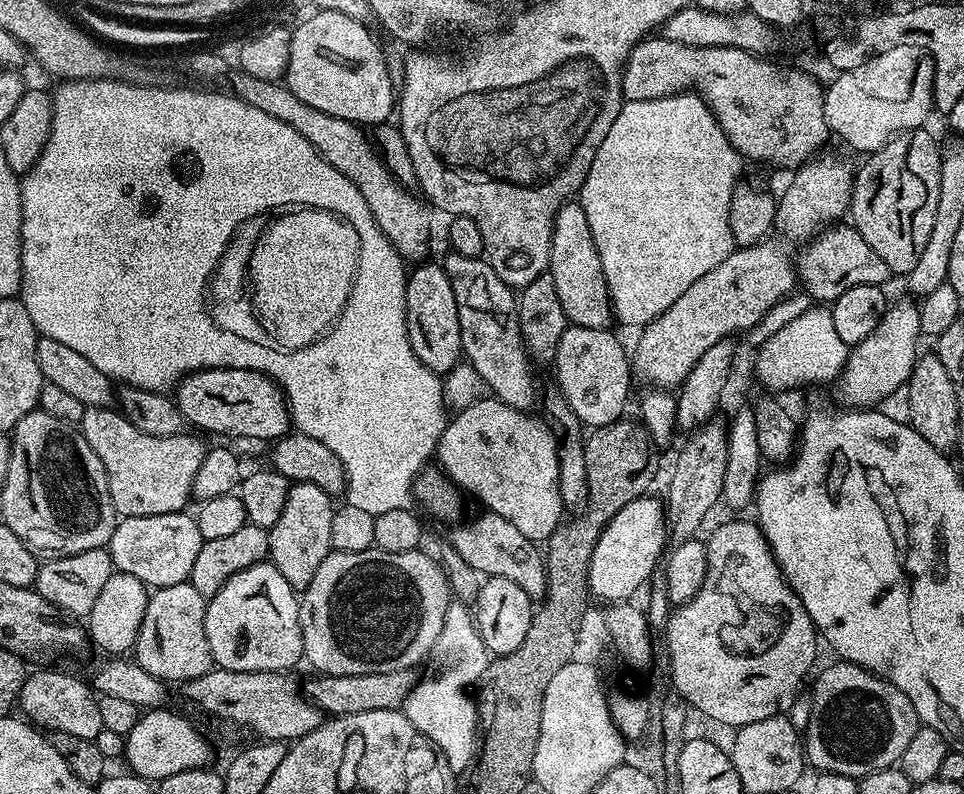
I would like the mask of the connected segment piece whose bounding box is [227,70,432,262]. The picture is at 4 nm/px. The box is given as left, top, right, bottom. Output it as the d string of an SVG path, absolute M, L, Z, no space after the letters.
M233 70L228 76L227 87L231 95L237 96L242 102L255 106L258 110L270 114L270 118L278 118L278 122L286 122L286 126L294 126L298 134L302 134L350 182L362 190L362 198L370 205L370 212L378 222L382 234L398 250L405 262L424 262L429 259L428 243L432 240L432 216L429 205L419 195L411 196L409 189L392 176L392 171L380 159L373 141L363 127L352 124L342 118L334 118L334 114L326 114L314 106L306 106L298 94L288 89L287 84L275 80L254 78L254 74L246 74Z

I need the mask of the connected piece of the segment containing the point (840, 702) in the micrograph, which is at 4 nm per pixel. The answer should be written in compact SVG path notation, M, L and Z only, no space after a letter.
M835 663L821 670L816 685L810 691L810 722L802 736L807 763L811 767L813 764L817 773L833 772L857 778L899 765L902 750L906 750L910 738L914 738L914 734L922 726L914 706L910 706L910 698L906 698L906 694L902 694L902 690L895 688L890 681L883 680L881 676L867 672L856 664Z

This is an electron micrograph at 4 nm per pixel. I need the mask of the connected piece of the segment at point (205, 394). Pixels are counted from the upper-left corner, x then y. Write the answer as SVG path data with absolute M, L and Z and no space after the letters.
M207 368L191 372L175 385L174 399L189 425L193 429L201 428L196 429L201 433L275 442L290 431L288 398L279 384L263 372L233 368Z

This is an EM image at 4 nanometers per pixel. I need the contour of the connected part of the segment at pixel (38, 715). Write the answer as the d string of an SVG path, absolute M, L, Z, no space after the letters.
M52 668L29 671L24 677L18 708L35 727L49 733L74 734L74 738L99 741L104 732L97 693L87 679L79 680L68 672L55 672Z

